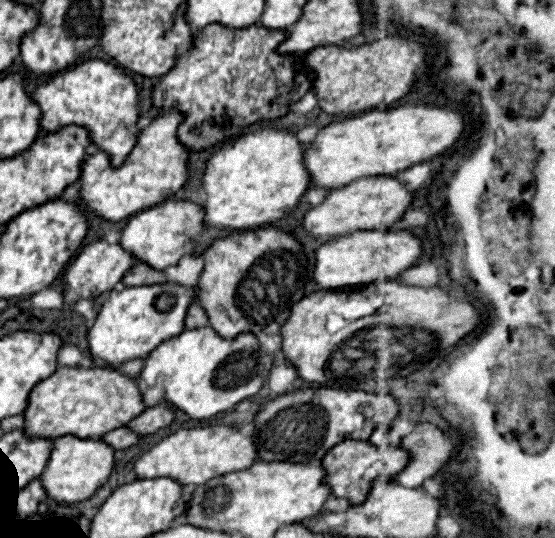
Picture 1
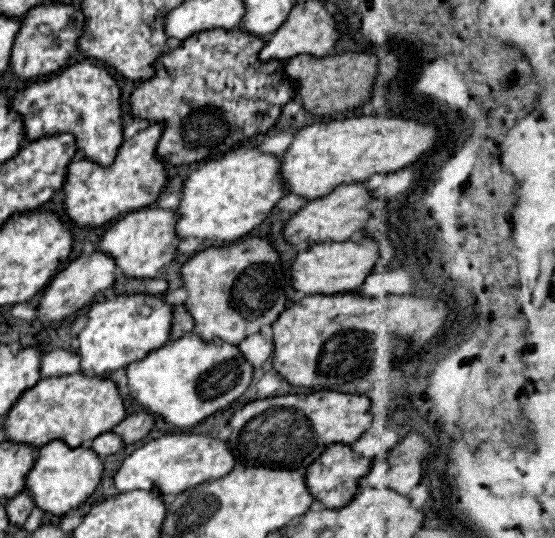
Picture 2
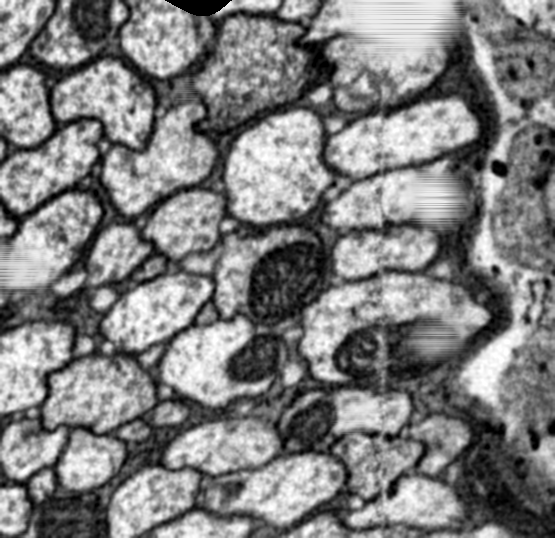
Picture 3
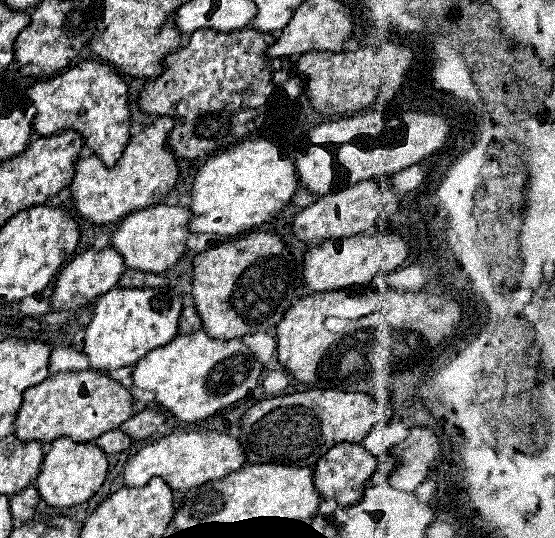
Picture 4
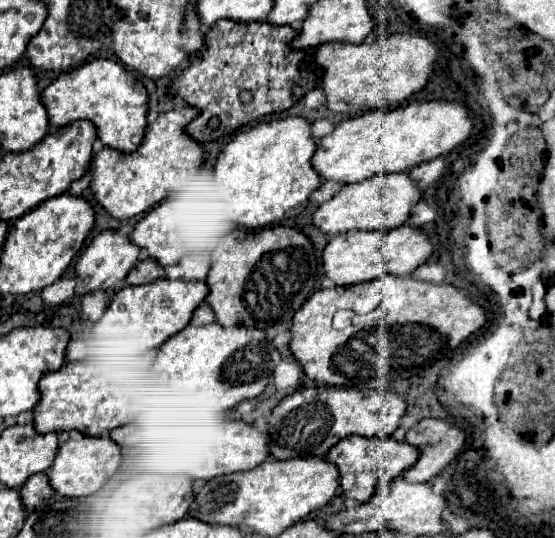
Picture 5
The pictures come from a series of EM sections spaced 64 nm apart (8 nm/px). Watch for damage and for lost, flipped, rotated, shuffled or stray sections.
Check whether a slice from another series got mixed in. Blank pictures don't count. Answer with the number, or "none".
none

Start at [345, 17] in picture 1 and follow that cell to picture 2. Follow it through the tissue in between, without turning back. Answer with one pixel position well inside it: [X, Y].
[312, 30]

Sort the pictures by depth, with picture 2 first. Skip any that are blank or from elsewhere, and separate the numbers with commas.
2, 4, 1, 5, 3

